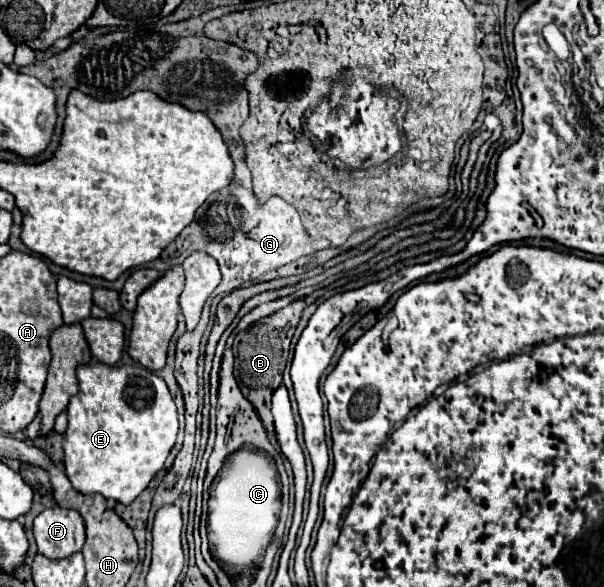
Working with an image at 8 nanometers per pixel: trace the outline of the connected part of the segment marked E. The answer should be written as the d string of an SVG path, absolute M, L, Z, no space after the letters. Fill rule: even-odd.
M96 362L96 364L80 364L78 366L78 382L80 382L80 390L70 398L68 402L68 408L66 408L66 414L68 414L68 428L66 428L66 436L64 436L64 470L66 470L66 476L68 480L72 482L72 486L82 492L82 494L102 494L104 498L112 498L116 502L122 502L122 504L130 504L148 484L150 480L156 476L156 472L164 466L164 460L168 458L172 446L176 444L176 434L178 434L178 412L176 412L176 404L170 396L170 390L166 386L166 382L154 374L152 370L140 366L140 364L134 364L130 368L124 368L124 366L108 366L108 364L102 364L102 362Z

